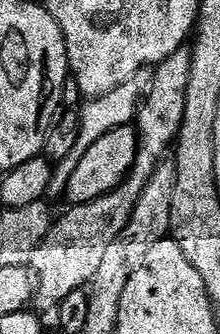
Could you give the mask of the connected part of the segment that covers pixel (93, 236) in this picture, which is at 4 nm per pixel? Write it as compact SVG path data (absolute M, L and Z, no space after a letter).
M183 47L152 70L149 88L137 106L137 158L128 179L113 193L89 201L86 205L72 206L68 210L70 213L54 220L45 241L35 251L31 262L35 274L32 304L38 314L45 315L48 309L57 311L67 295L76 289L84 290L95 279L95 271L101 265L107 247L111 247L119 231L127 227L143 187L157 170L159 162L166 160L168 153L165 152L174 148L179 127L183 123L190 56L190 50Z

